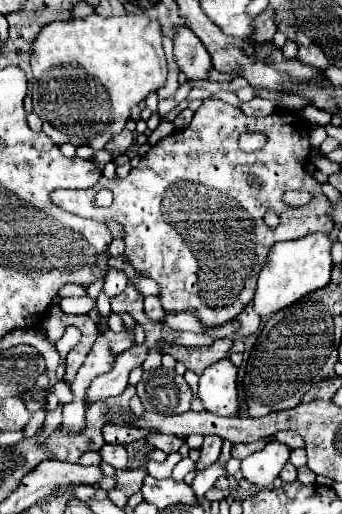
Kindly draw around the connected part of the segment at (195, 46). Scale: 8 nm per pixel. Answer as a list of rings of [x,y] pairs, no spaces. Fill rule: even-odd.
[[[177,27],[173,43],[175,63],[187,75],[187,79],[205,79],[207,71],[211,69],[211,57],[199,37],[195,37],[195,33],[191,33],[187,27]]]

